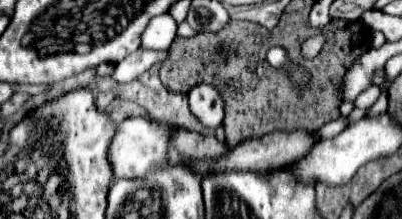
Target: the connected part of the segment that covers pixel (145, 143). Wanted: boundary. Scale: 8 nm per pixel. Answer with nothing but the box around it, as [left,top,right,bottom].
[109,117,175,179]

